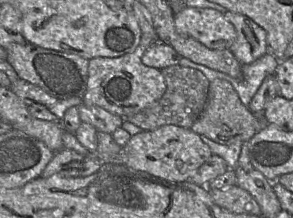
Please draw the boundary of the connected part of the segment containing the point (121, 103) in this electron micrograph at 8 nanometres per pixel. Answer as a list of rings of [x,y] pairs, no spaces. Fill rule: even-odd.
[[[142,34],[137,48],[120,57],[95,57],[88,63],[88,80],[83,96],[85,105],[99,106],[122,118],[128,118],[157,102],[166,91],[166,83],[160,69],[142,63],[145,51],[155,39]]]

